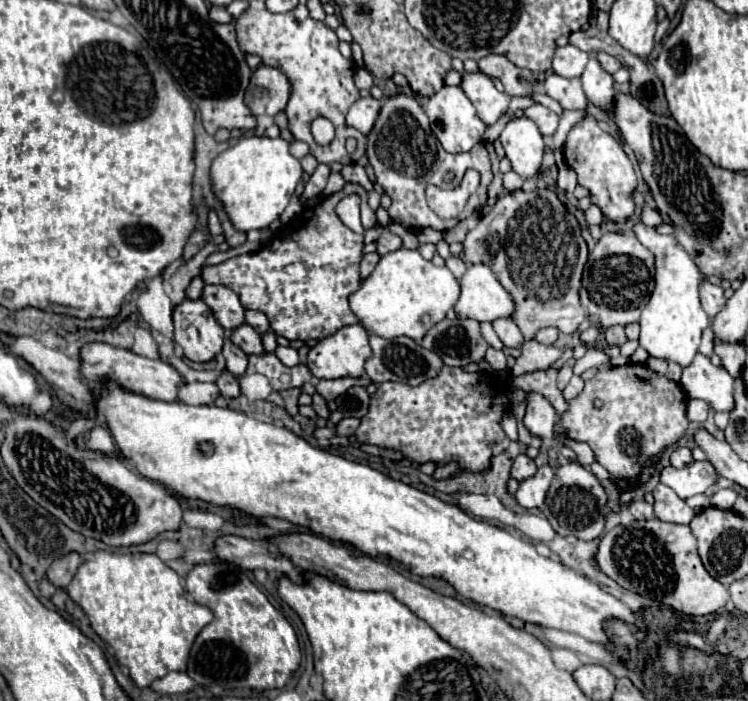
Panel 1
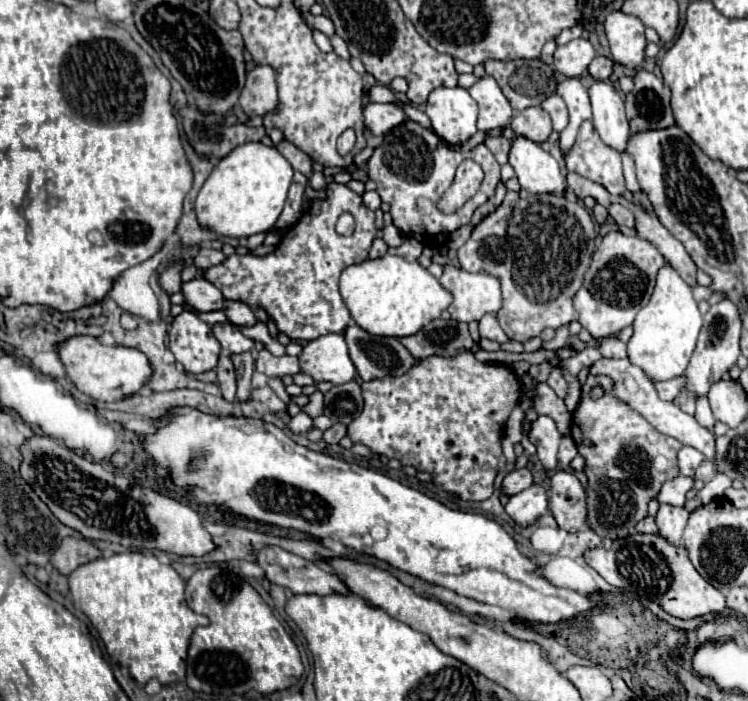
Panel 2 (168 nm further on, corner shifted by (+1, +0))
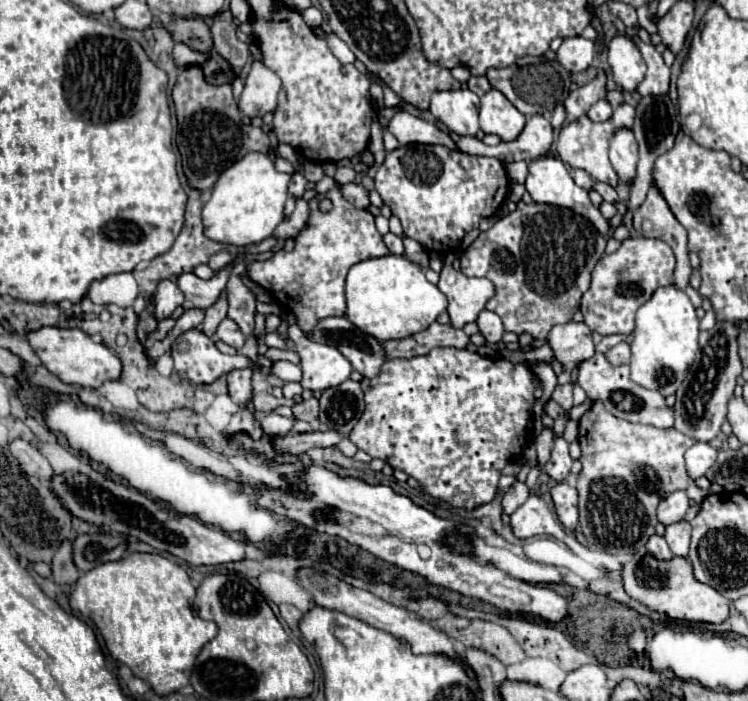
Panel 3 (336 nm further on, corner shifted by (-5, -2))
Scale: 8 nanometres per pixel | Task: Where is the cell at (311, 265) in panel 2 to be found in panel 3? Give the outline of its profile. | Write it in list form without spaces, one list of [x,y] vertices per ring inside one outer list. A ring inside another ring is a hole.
[[[338,185],[324,195],[316,195],[312,201],[308,201],[308,205],[310,219],[296,235],[294,249],[288,253],[278,251],[268,261],[252,263],[246,271],[248,279],[270,291],[282,307],[296,315],[298,327],[306,337],[312,335],[318,321],[346,315],[344,279],[348,269],[360,261],[386,255],[386,245],[382,243],[382,235],[376,231],[374,215],[370,211],[356,209],[350,201],[346,201]],[[324,197],[332,201],[330,211],[320,211],[320,201]]]

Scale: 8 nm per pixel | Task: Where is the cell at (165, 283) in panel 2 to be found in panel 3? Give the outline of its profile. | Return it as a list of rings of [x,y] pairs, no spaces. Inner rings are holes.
[[[160,281],[154,293],[154,305],[156,305],[156,317],[158,321],[166,319],[172,315],[172,311],[184,303],[184,293],[174,281]]]

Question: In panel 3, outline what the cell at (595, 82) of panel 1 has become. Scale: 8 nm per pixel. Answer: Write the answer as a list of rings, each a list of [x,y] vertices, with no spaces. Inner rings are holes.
[[[628,127],[616,129],[610,139],[610,161],[622,181],[634,179],[636,159],[638,159],[638,143],[634,141],[632,129]]]

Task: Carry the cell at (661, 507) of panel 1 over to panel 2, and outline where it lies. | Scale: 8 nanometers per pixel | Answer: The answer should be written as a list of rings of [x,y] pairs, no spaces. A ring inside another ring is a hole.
[[[660,505],[656,523],[660,529],[660,535],[668,539],[672,545],[682,545],[682,533],[688,521],[688,511],[684,507],[672,507],[672,505]]]

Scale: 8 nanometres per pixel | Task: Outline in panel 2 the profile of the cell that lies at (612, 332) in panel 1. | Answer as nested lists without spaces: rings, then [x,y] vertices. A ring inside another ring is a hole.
[[[608,337],[600,343],[598,351],[602,353],[602,357],[614,357],[614,359],[622,359],[626,357],[626,343],[622,343],[616,337]]]

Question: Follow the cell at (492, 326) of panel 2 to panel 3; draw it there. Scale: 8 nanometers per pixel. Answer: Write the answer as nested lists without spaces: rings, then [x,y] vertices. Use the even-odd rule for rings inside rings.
[[[482,311],[478,315],[478,327],[480,327],[480,333],[486,337],[486,341],[490,345],[502,341],[502,335],[504,335],[504,327],[502,327],[502,319],[492,313],[492,311]]]

